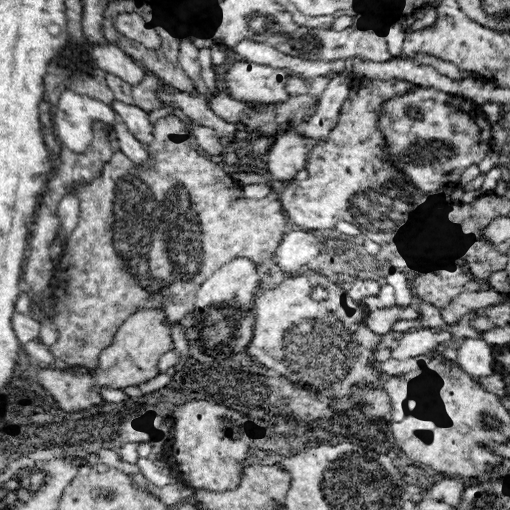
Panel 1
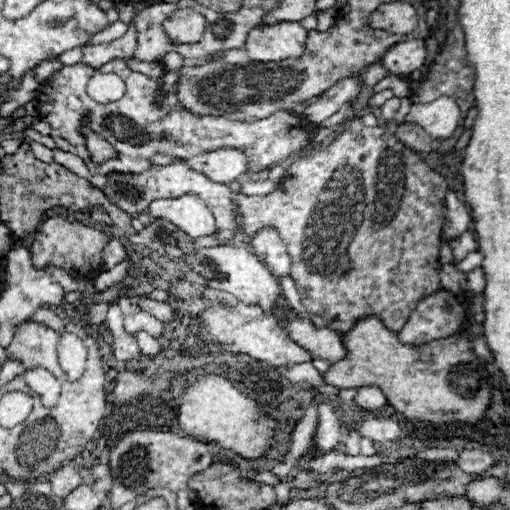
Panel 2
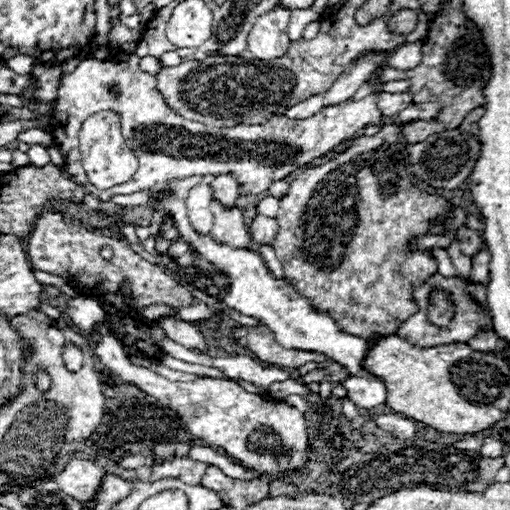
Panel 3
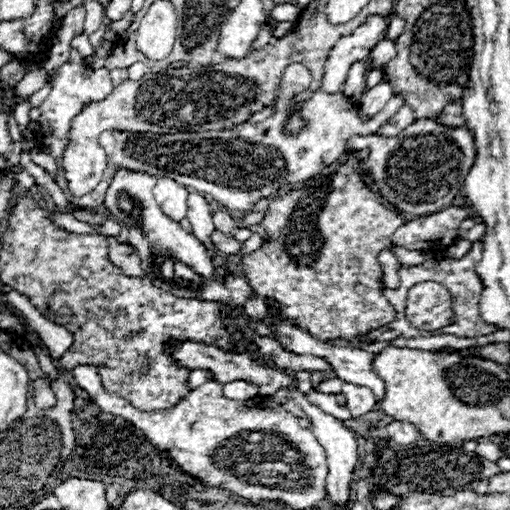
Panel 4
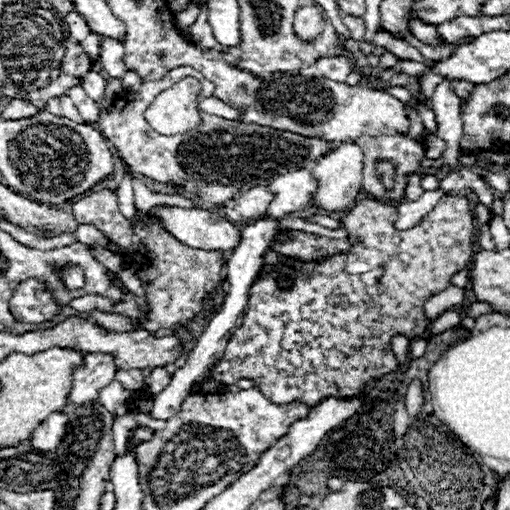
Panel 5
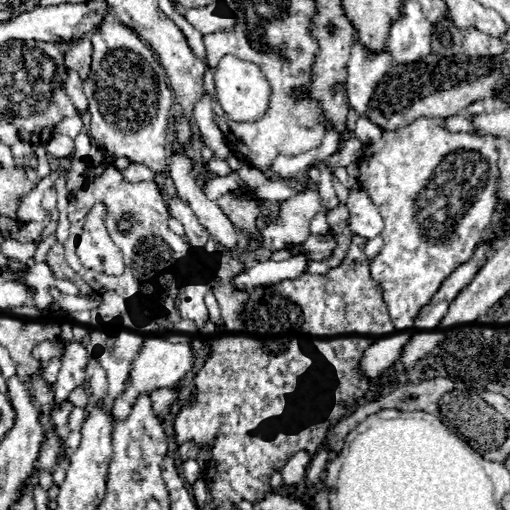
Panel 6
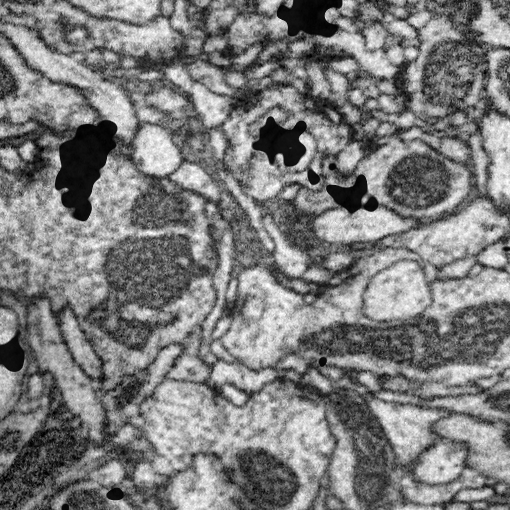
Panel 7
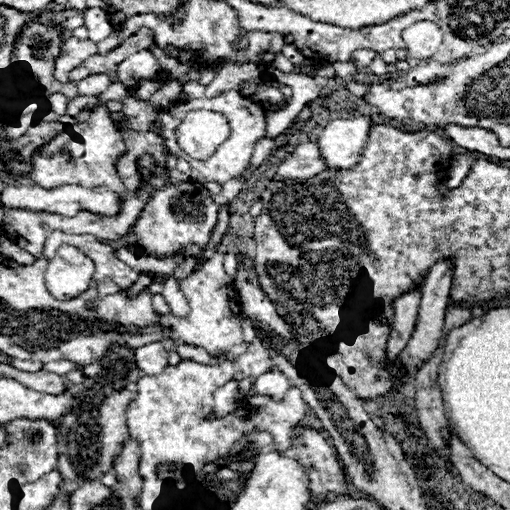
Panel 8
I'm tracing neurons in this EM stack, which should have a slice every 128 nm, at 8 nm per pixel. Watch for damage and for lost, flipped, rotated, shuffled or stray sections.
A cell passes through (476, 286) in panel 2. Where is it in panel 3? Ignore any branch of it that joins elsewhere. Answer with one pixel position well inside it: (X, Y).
(480, 266)

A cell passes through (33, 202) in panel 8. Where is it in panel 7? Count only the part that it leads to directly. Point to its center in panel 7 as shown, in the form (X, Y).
(347, 224)

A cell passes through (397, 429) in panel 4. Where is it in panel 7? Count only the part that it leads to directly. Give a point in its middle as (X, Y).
(442, 464)

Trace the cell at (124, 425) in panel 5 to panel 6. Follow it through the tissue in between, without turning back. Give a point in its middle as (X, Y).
(456, 123)

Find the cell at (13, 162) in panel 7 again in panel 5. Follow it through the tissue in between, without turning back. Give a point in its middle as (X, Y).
(499, 183)

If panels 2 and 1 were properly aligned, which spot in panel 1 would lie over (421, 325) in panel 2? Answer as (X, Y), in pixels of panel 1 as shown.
(80, 342)

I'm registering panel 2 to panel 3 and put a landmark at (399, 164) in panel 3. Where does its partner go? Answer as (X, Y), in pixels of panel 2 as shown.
(402, 163)

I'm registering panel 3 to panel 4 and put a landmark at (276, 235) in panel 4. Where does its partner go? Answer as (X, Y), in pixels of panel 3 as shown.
(302, 222)

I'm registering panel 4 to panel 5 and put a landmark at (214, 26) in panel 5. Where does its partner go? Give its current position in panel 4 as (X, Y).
(257, 27)

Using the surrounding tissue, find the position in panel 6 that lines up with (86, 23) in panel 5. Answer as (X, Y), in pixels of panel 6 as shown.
(1, 146)

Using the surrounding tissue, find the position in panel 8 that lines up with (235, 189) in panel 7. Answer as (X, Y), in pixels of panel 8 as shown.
(245, 186)

